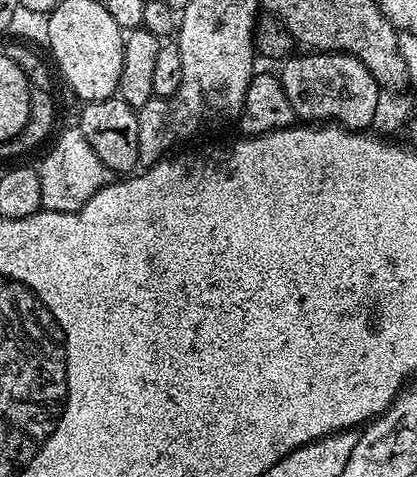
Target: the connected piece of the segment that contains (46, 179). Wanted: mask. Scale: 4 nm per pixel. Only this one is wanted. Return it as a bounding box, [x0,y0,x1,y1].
[38,127,114,212]

